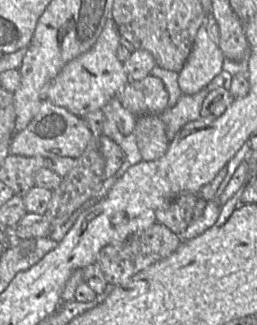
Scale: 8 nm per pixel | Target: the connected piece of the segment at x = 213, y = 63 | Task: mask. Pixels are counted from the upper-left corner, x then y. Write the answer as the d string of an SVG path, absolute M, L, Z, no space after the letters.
M205 23L199 28L192 50L178 73L183 95L195 94L223 71L225 56L206 29Z

